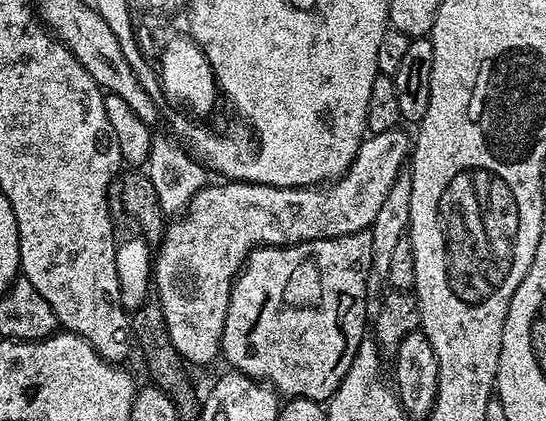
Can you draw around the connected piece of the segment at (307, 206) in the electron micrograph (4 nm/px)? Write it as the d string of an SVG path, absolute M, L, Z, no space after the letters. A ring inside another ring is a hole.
M401 129L384 131L378 135L370 134L361 140L359 149L355 153L352 165L345 170L339 179L334 179L328 185L318 185L316 187L272 187L262 183L238 183L236 181L217 181L214 185L206 185L202 191L195 193L195 197L187 204L183 214L174 218L172 222L164 228L164 235L160 246L156 248L155 258L152 260L152 282L155 284L155 299L161 304L163 317L165 318L164 334L171 346L175 348L186 364L209 363L213 358L222 354L221 338L223 329L227 321L227 309L229 308L229 298L233 281L241 274L245 261L256 247L290 247L292 243L306 243L316 239L334 239L344 235L354 235L360 231L368 231L372 227L375 217L379 214L379 209L383 206L383 200L387 198L387 193L391 193L391 185L395 185L398 175L402 174L404 165L411 155L411 139L405 136Z

